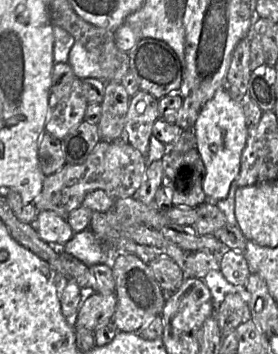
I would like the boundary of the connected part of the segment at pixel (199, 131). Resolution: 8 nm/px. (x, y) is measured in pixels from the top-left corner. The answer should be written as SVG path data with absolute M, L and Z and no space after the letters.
M223 86L217 89L212 99L201 108L193 127L196 135L196 149L205 166L203 191L208 200L225 199L233 181L239 175L241 155L247 142L248 129L243 104L231 98Z

